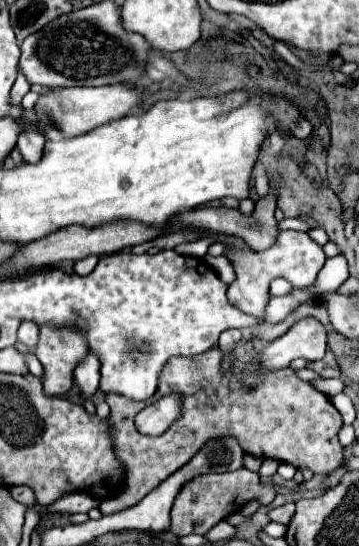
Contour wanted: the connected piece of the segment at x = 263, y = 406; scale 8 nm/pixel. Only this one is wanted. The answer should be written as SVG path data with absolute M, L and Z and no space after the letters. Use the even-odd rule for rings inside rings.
M239 342L239 352L235 352L239 368L235 368L235 376L223 376L219 372L219 360L223 354L217 346L197 356L173 356L163 366L157 392L151 398L135 402L121 394L107 394L107 404L111 406L109 420L113 424L113 444L125 466L127 478L125 492L99 504L103 514L119 512L143 500L215 436L235 436L247 454L289 462L299 470L309 468L315 474L329 474L343 466L343 446L337 438L343 422L327 396L317 392L309 382L299 380L291 368L263 374L261 382L253 390L243 388L239 380L255 352L257 342ZM169 392L185 394L183 416L161 436L135 436L135 416Z

